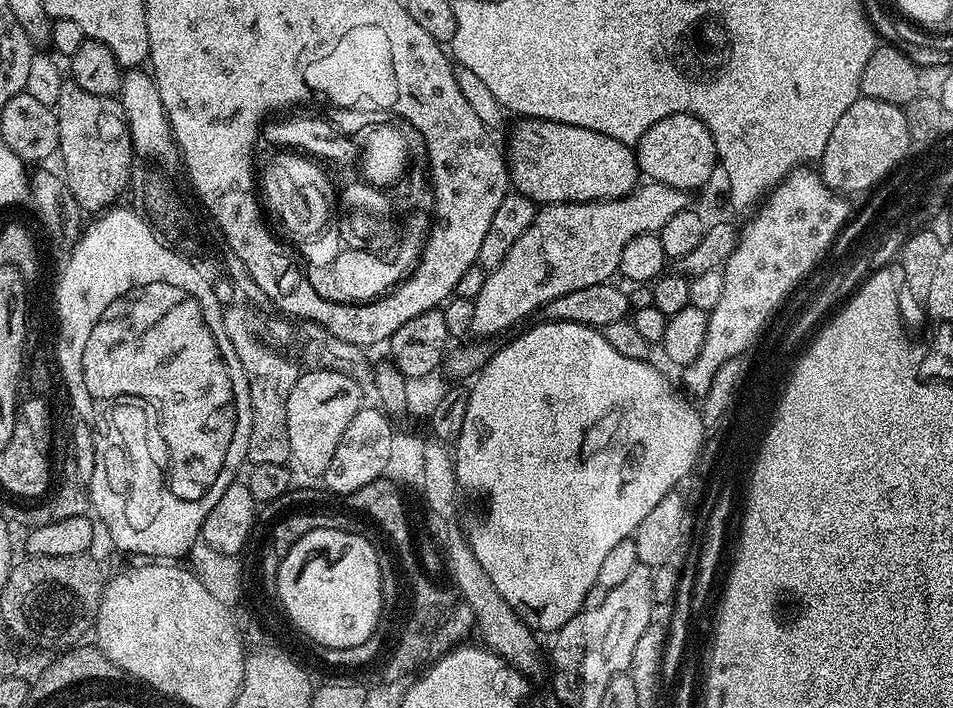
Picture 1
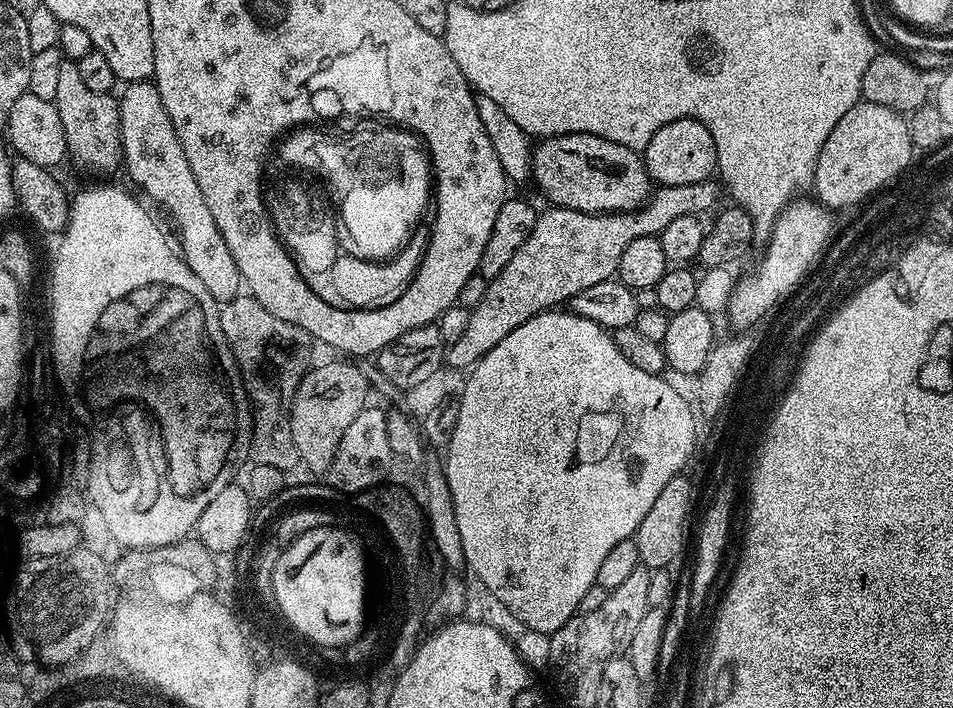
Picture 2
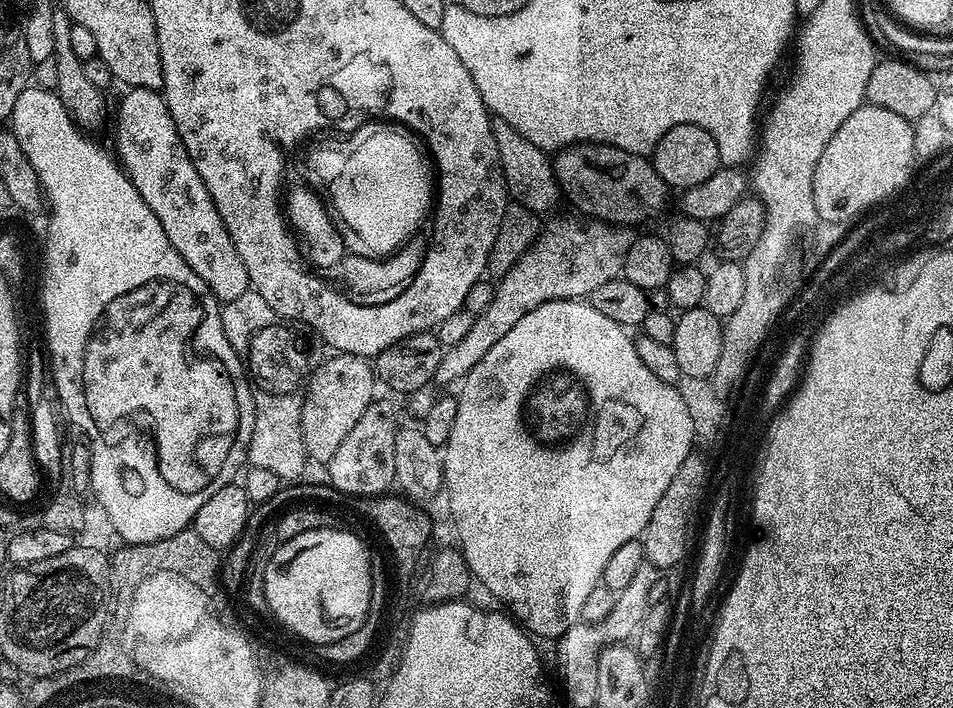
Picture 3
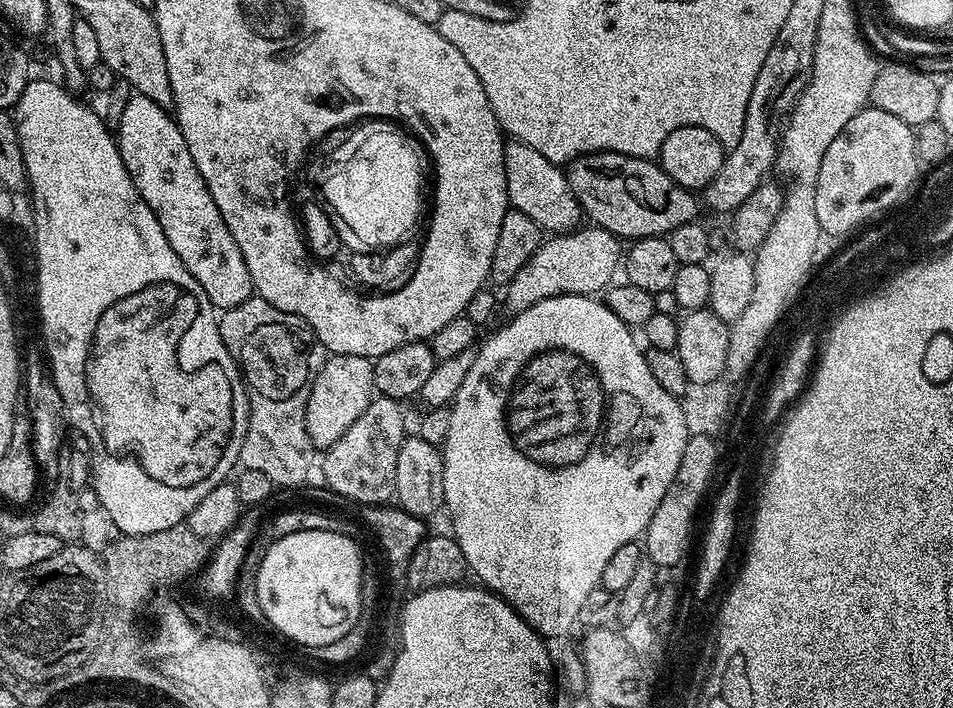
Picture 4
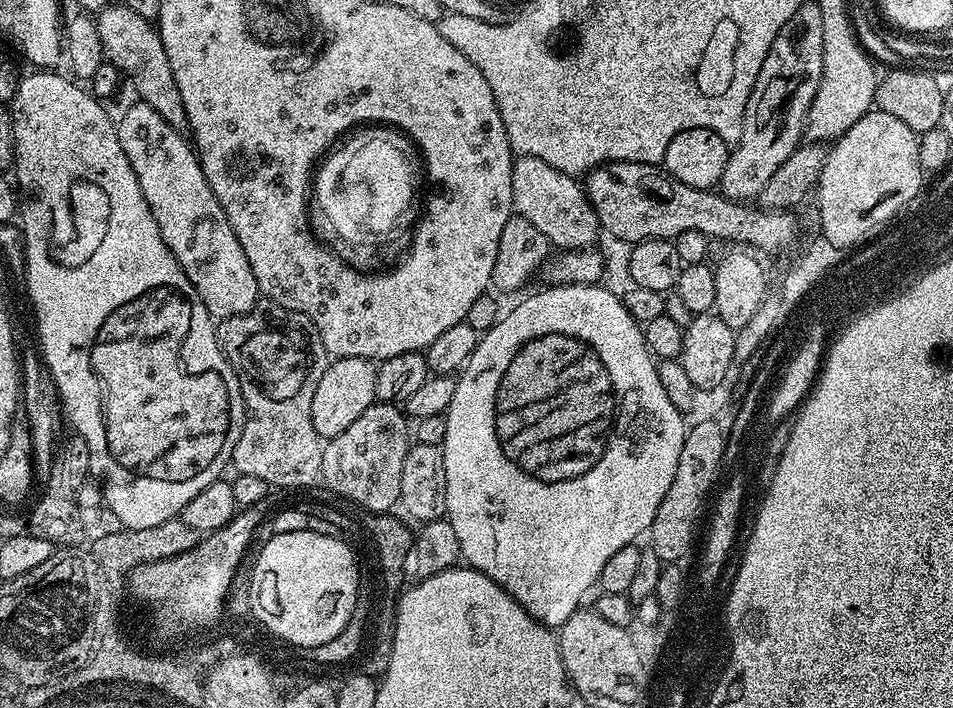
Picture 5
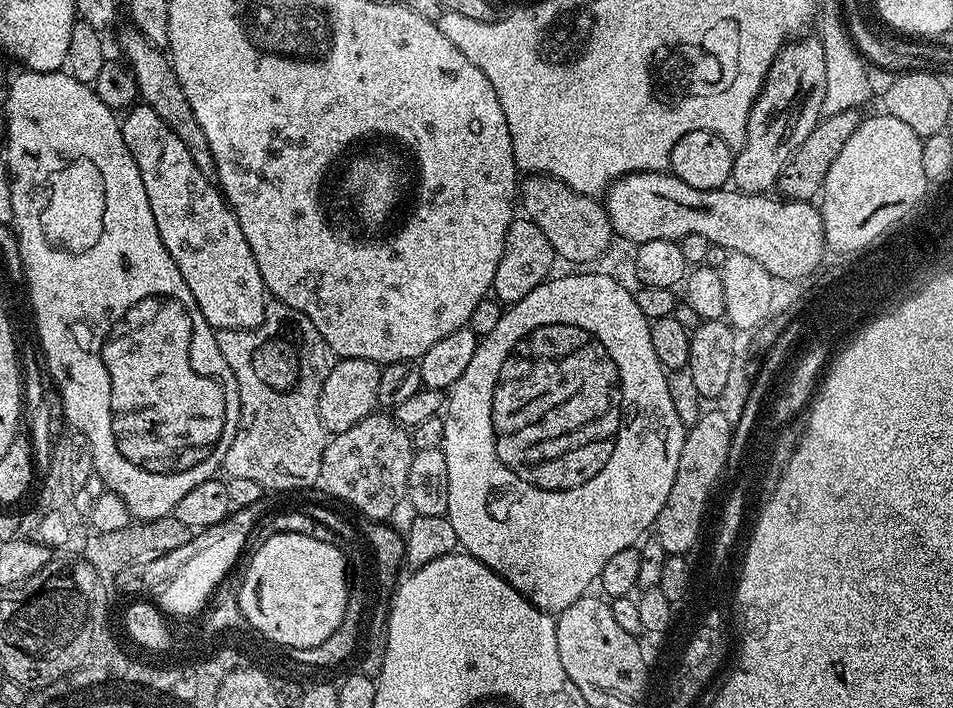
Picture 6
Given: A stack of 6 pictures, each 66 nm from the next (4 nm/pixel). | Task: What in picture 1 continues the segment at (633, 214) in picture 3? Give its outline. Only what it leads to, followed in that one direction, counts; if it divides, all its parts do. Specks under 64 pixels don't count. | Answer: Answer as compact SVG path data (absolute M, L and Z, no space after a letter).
M521 119L520 124L508 136L508 148L506 144L506 163L508 166L508 174L510 184L515 191L522 193L526 198L535 200L537 205L546 204L585 204L588 200L617 200L622 198L626 193L631 192L637 187L638 179L641 175L640 167L636 164L635 151L629 145L618 142L618 138L610 138L606 134L598 134L598 130L586 130L586 126L570 126L562 122L550 122L549 120L529 120Z

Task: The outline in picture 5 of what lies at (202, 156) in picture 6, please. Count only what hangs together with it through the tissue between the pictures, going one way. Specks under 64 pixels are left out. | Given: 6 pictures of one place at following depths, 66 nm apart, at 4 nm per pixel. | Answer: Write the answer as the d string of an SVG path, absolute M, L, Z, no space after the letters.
M123 2L109 3L95 17L98 35L102 37L102 50L107 63L112 64L125 77L132 79L136 92L143 103L150 105L174 130L188 132L186 106L182 106L182 94L178 94L178 82L174 82L174 70L170 70L170 62L166 58L166 50L162 46L157 25L153 21L142 18L142 14L134 14Z

